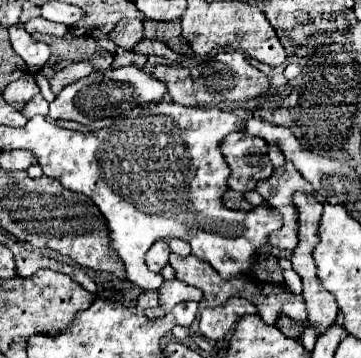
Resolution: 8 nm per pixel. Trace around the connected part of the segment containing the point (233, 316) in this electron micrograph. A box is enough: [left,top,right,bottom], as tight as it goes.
[199,296,257,340]

